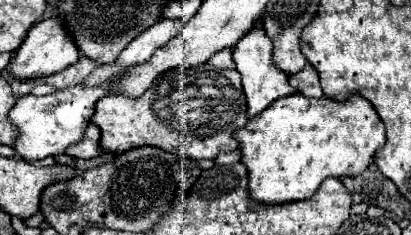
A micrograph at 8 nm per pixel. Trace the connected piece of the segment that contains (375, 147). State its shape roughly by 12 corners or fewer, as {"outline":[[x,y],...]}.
{"outline":[[296,92],[234,132],[250,196],[310,198],[384,146],[362,96]]}

